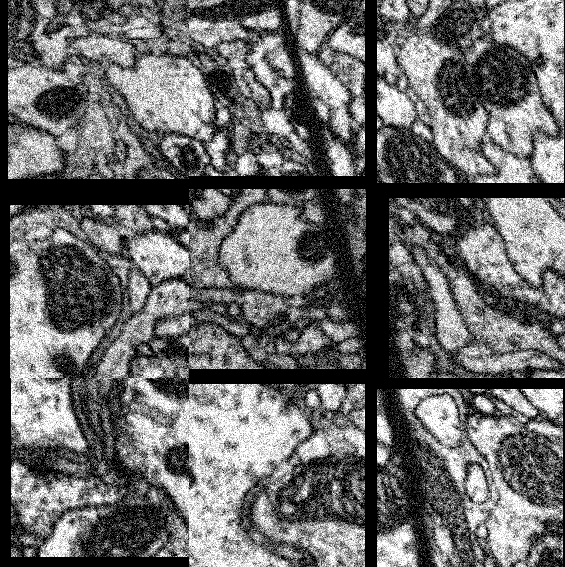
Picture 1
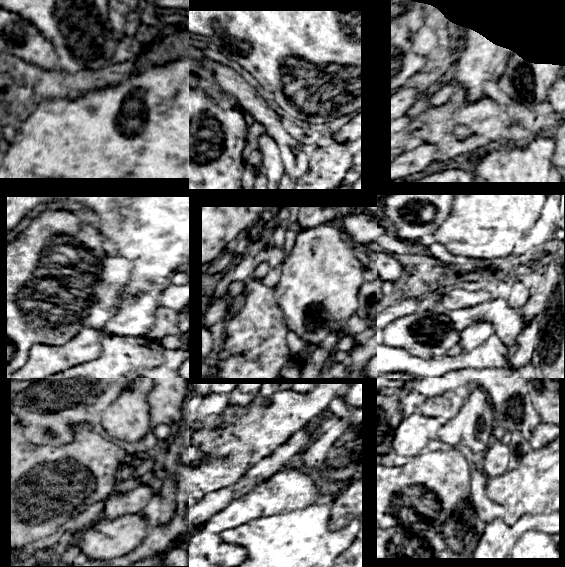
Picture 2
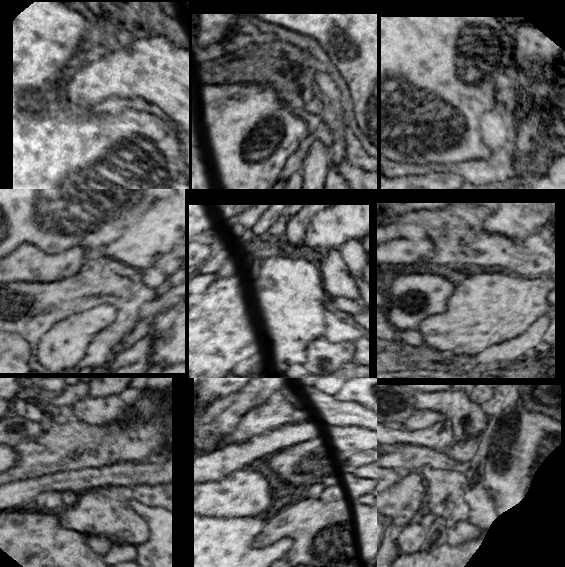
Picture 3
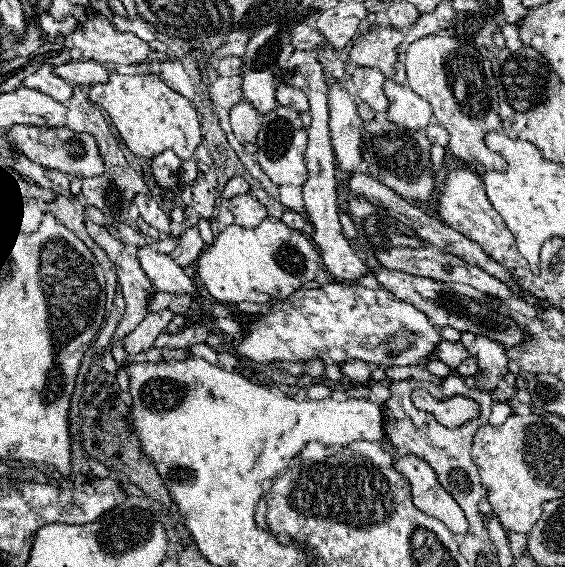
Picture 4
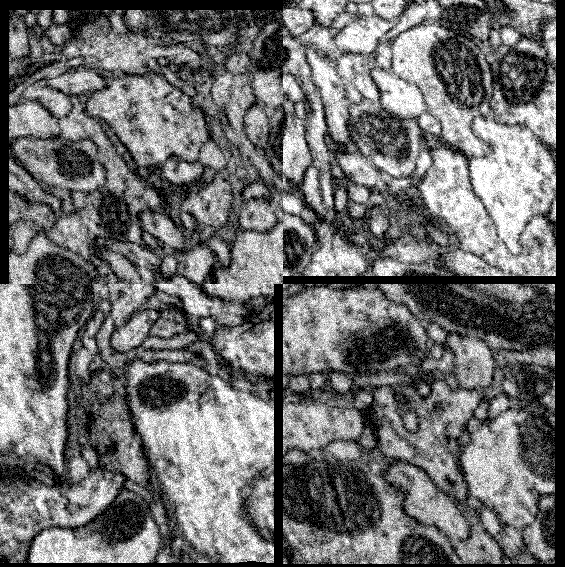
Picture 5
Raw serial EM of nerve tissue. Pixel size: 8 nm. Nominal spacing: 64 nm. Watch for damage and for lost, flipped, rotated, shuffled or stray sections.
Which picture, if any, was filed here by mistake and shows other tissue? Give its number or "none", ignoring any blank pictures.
none

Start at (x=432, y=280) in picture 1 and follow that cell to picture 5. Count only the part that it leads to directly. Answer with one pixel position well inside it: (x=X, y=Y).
(x=475, y=366)

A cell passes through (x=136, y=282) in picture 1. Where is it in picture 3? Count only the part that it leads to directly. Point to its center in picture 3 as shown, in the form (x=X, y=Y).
(x=354, y=154)

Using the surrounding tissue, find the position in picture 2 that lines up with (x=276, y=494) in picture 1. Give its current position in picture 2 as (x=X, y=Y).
(x=82, y=232)

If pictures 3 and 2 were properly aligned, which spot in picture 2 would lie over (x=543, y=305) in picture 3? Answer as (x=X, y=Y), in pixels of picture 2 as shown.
(x=557, y=167)

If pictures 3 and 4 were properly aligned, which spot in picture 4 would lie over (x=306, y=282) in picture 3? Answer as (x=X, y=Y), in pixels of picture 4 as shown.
(x=210, y=260)

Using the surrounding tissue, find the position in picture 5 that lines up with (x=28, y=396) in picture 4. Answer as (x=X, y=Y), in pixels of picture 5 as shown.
(x=17, y=384)

